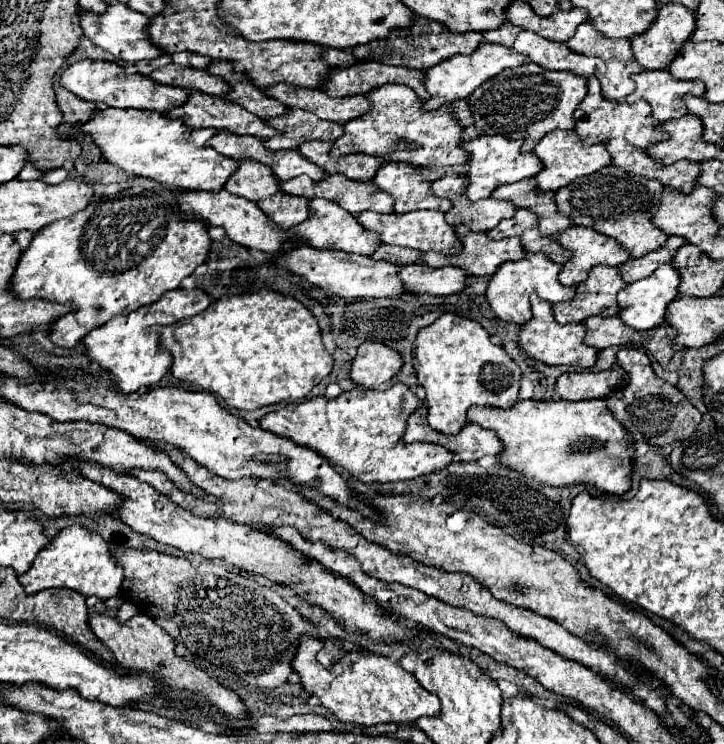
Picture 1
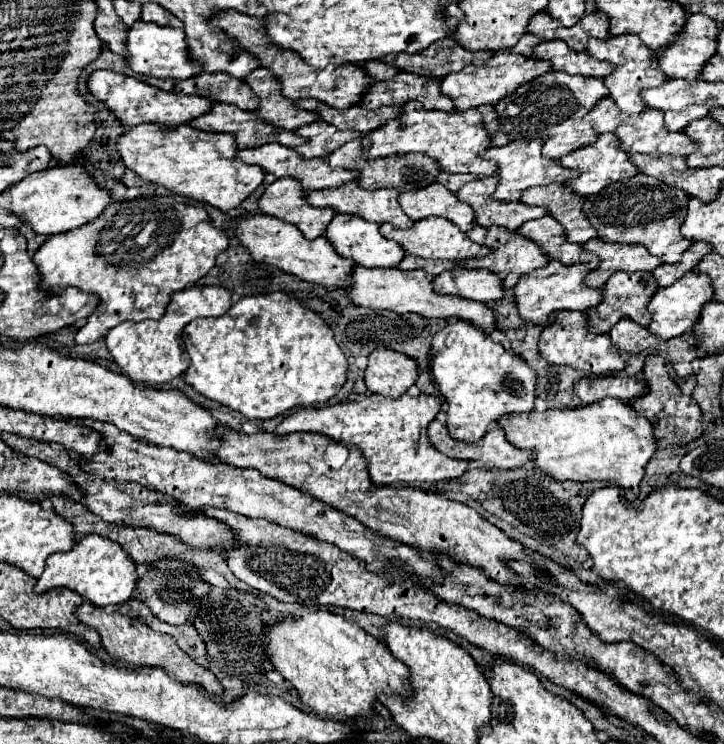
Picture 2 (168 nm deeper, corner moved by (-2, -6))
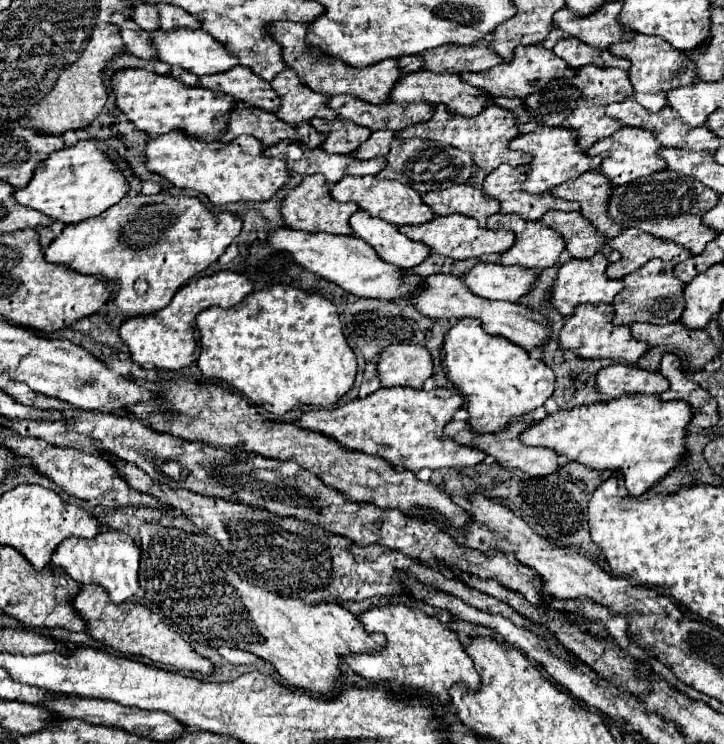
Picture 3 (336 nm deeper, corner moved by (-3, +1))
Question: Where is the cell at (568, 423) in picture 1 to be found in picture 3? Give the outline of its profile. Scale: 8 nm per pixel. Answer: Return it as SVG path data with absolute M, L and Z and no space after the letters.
M634 394L546 416L524 432L524 444L556 450L572 462L592 466L592 470L620 470L630 496L642 496L686 458L686 426L690 420L692 410L682 400L664 402L658 396Z

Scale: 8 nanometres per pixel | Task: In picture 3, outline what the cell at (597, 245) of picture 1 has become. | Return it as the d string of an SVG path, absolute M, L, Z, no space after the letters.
M626 228L618 238L610 240L610 246L622 254L622 258L610 264L606 270L608 278L612 280L624 278L626 274L642 268L652 258L660 258L660 260L678 264L692 256L684 246L670 242L670 240L656 238L640 228Z

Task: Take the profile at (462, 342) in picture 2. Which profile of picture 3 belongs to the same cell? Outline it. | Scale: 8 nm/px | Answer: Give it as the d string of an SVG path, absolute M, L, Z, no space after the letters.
M462 318L458 320L452 330L448 330L448 338L444 340L444 368L448 380L458 388L464 396L468 412L470 412L470 426L476 432L502 432L506 430L514 418L536 410L542 406L554 392L556 376L554 372L538 358L532 358L524 348L508 342L500 336L490 336L482 330L482 322L478 318Z

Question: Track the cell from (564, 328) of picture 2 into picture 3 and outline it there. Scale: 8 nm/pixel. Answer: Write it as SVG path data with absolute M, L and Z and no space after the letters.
M580 304L570 316L560 332L560 344L562 348L574 350L580 358L610 358L610 360L624 360L628 364L636 364L648 350L650 346L646 342L640 342L632 336L630 326L616 326L612 324L614 320L614 306L604 304L604 306L592 306L592 304Z

